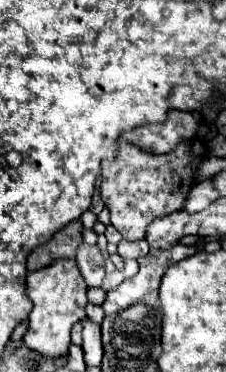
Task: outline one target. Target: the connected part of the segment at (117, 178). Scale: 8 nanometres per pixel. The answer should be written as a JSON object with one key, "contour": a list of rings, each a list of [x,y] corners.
{"contour":[[[119,141],[119,155],[113,161],[103,161],[101,163],[101,199],[105,203],[105,207],[111,213],[111,225],[123,235],[123,239],[127,241],[139,241],[145,237],[145,227],[159,215],[165,213],[173,213],[173,211],[181,211],[185,197],[189,195],[189,191],[193,189],[193,185],[197,185],[197,175],[199,175],[199,165],[203,161],[203,155],[193,153],[191,143],[179,143],[173,151],[157,155],[157,153],[149,153],[133,143],[127,141]]]}

